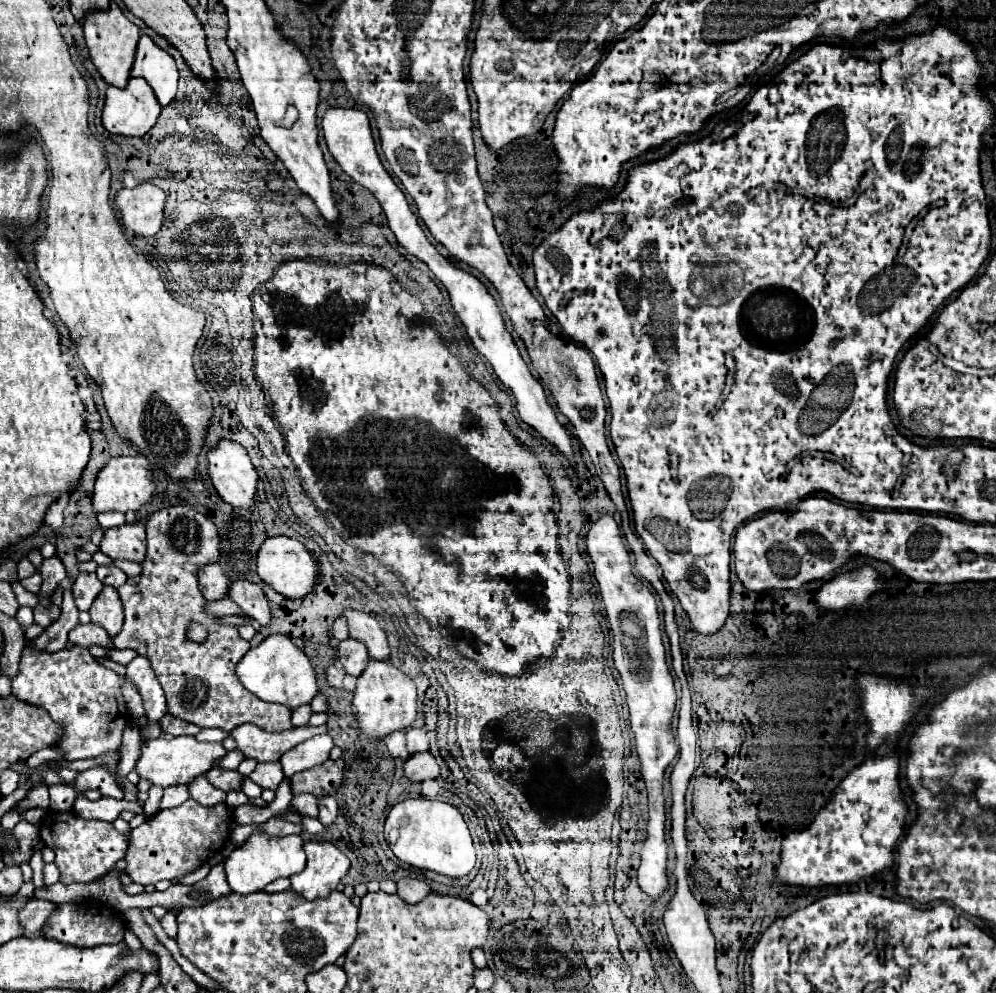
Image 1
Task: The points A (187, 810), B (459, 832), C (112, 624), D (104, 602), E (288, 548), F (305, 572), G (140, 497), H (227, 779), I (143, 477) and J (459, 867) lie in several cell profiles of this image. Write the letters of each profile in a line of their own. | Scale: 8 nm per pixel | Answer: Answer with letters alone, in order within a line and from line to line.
A
B J
C D
E F
G I
H

